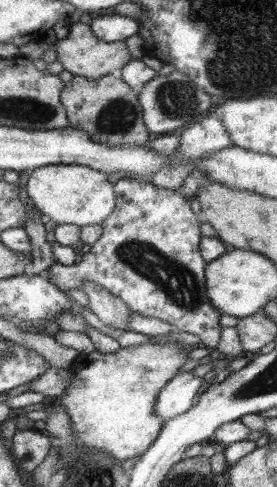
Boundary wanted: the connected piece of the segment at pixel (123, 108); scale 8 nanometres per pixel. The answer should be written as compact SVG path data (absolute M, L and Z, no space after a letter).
M117 73L102 76L97 80L74 76L61 91L61 105L65 106L72 127L87 132L100 144L140 146L151 140L150 131L145 125L140 97Z

